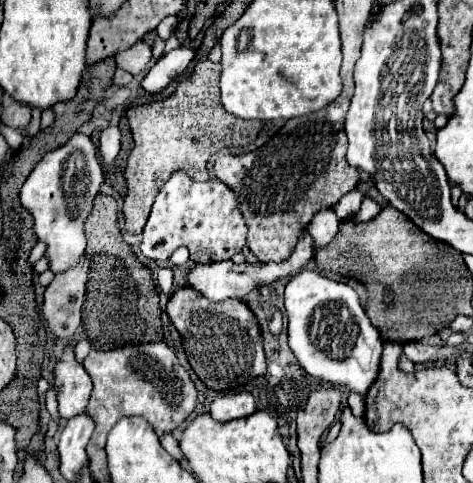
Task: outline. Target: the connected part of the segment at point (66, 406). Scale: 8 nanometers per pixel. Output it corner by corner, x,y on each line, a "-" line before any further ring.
66,346
62,358
52,370
52,388
58,392
58,410
62,418
78,416
86,410
92,392
92,380
74,356
74,346

